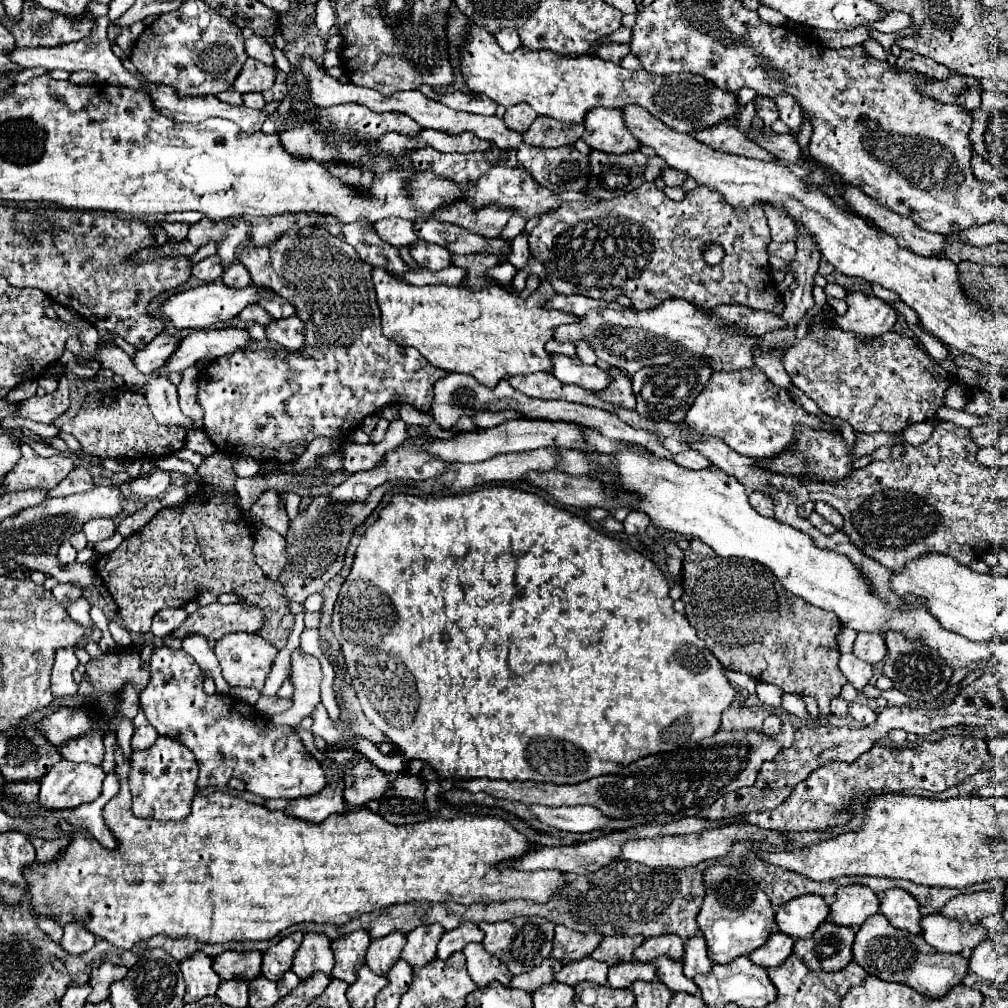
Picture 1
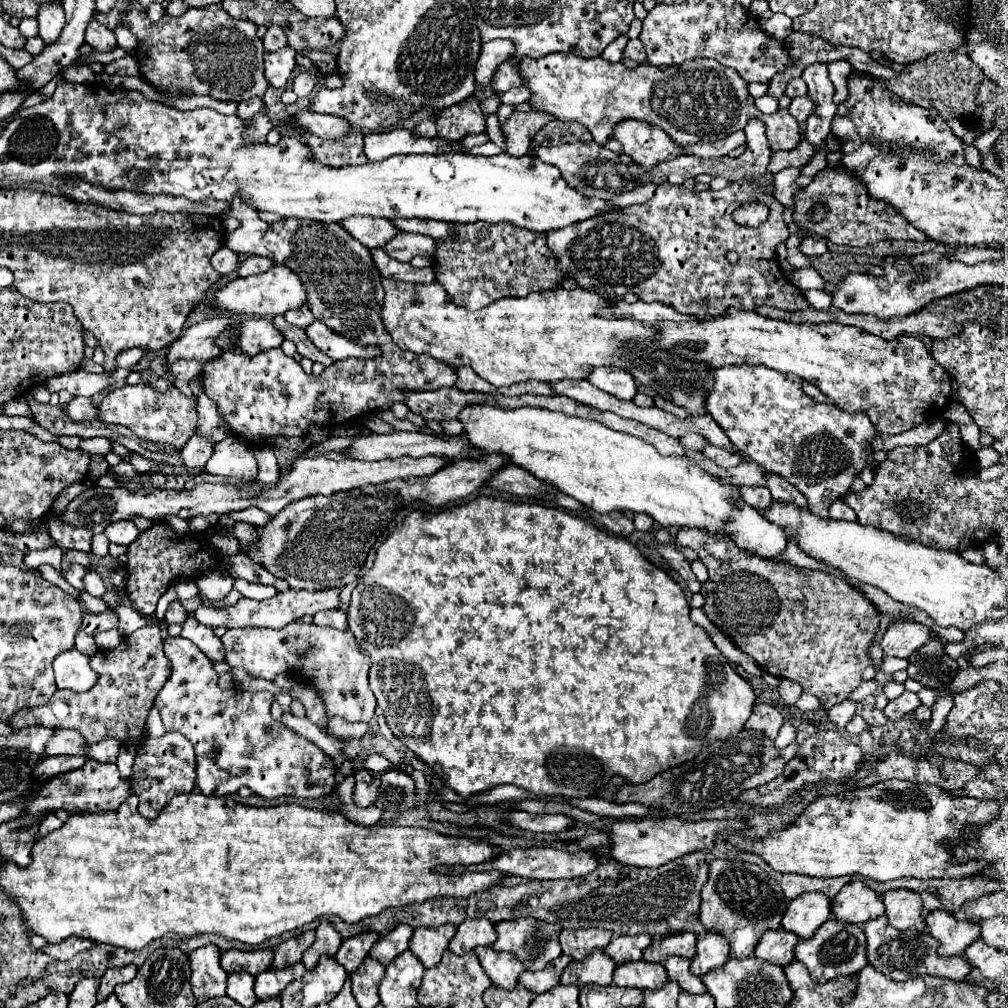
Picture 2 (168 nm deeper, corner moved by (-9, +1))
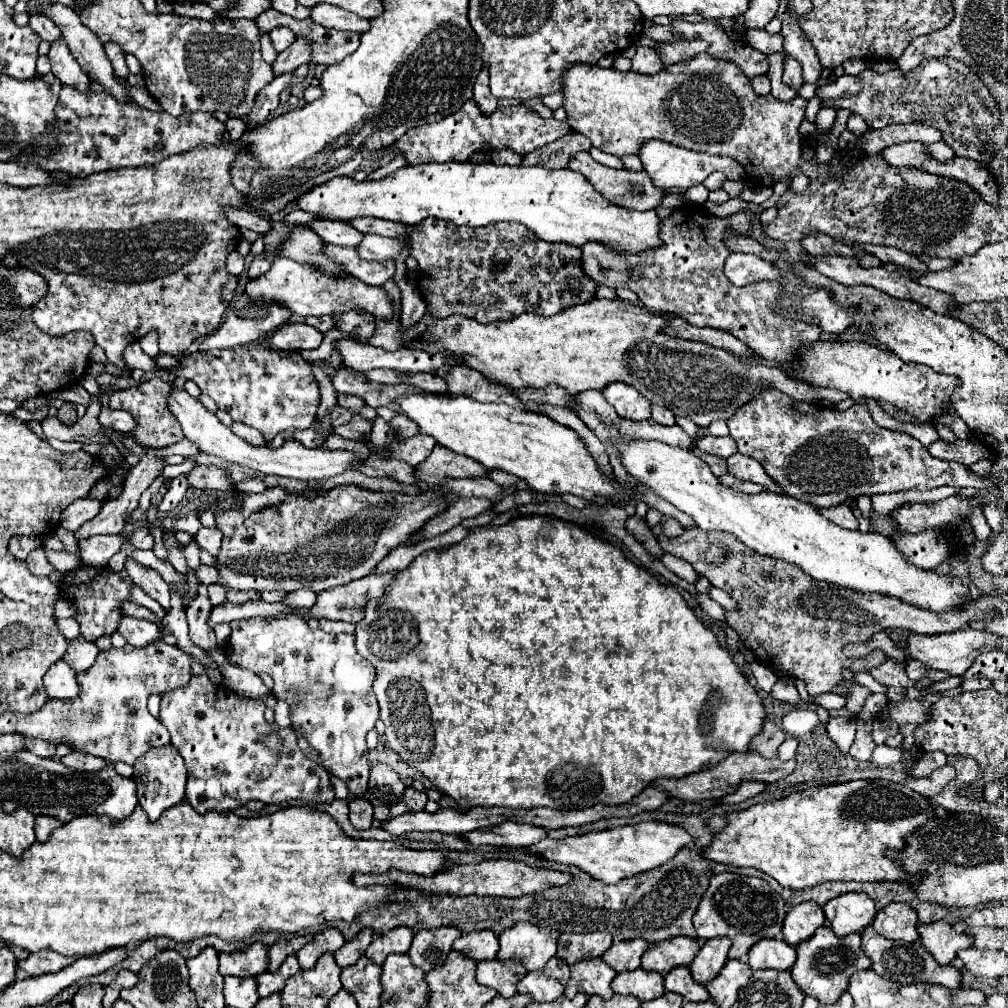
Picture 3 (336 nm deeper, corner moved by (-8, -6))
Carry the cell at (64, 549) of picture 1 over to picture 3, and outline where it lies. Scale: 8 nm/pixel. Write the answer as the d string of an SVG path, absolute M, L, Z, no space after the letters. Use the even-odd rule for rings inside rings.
M122 534L114 536L90 536L90 538L80 538L78 548L80 548L80 560L86 566L96 566L96 568L106 568L108 560L120 550L122 542L126 538Z

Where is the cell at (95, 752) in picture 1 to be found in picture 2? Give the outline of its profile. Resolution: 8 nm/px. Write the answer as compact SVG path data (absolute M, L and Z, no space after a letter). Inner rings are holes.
M57 729L47 741L47 755L85 755L85 739L73 729Z

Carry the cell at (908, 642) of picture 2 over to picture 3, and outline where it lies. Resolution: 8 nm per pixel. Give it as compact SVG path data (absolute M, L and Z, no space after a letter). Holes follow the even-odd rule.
M966 628L966 630L958 630L958 632L950 632L950 634L934 634L934 636L926 636L926 634L914 634L910 632L906 638L906 654L924 662L928 668L936 668L936 670L946 670L952 676L962 676L972 662L976 660L978 654L988 652L988 650L1000 650L1000 644L1004 640L998 636L992 636L984 630L974 630L974 628Z

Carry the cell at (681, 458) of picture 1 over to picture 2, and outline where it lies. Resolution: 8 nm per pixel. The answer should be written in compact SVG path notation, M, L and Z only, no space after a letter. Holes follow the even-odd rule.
M707 445L703 449L703 455L713 459L719 467L725 467L725 469L727 467L735 467L735 465L745 461L745 455L741 455L739 451L733 453L733 451L725 451L725 447L713 447L713 445Z

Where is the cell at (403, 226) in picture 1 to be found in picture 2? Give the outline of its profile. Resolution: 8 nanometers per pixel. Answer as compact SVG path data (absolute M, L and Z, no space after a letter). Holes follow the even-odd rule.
M349 217L343 219L341 225L353 239L357 239L363 247L383 247L391 237L399 233L397 227L393 227L391 221L379 219L379 217Z

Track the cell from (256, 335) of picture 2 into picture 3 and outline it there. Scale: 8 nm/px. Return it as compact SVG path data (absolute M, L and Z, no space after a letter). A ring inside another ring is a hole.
M284 324L272 332L264 342L272 350L314 350L320 346L324 334L306 324Z

